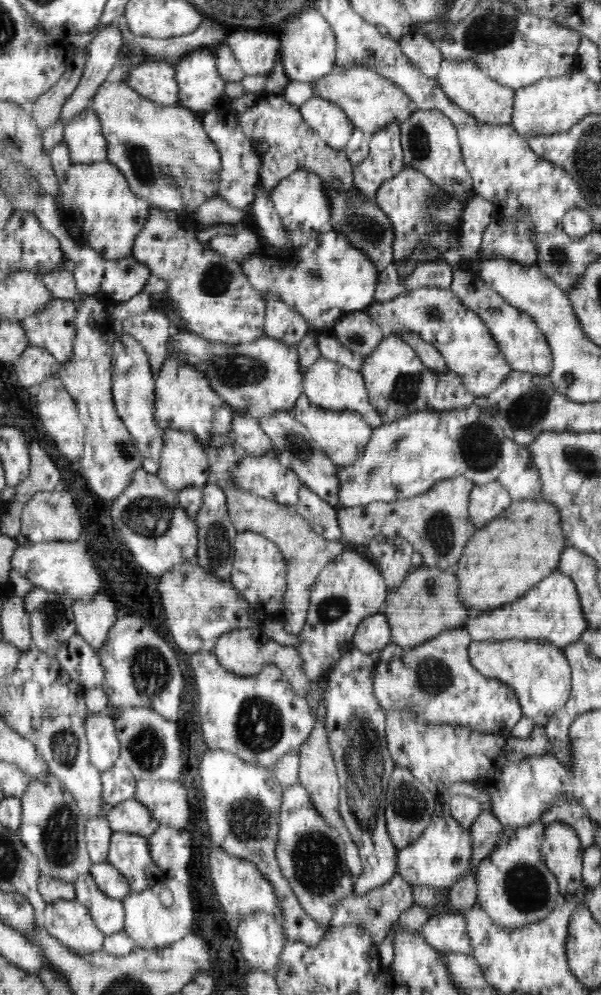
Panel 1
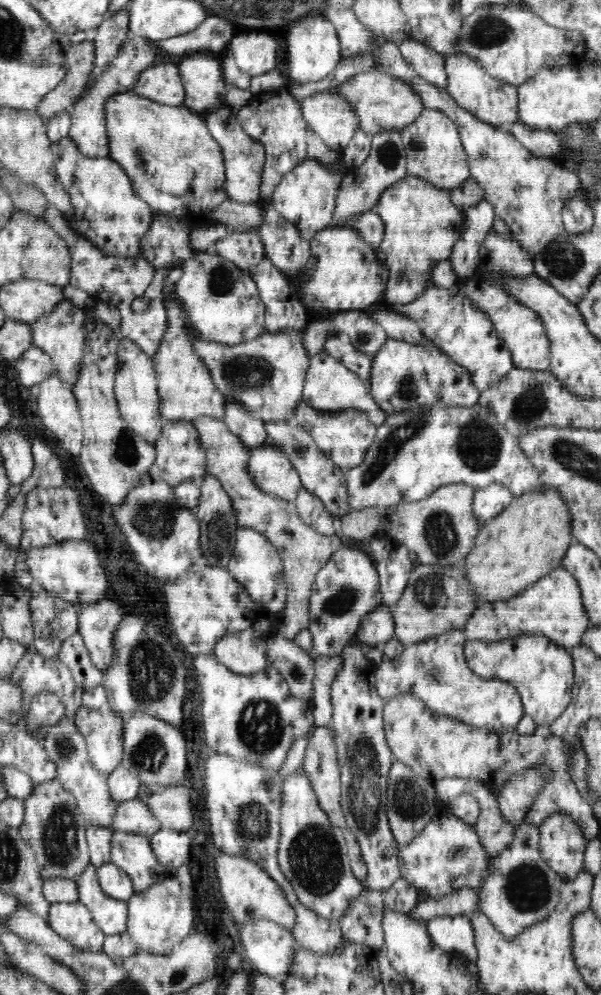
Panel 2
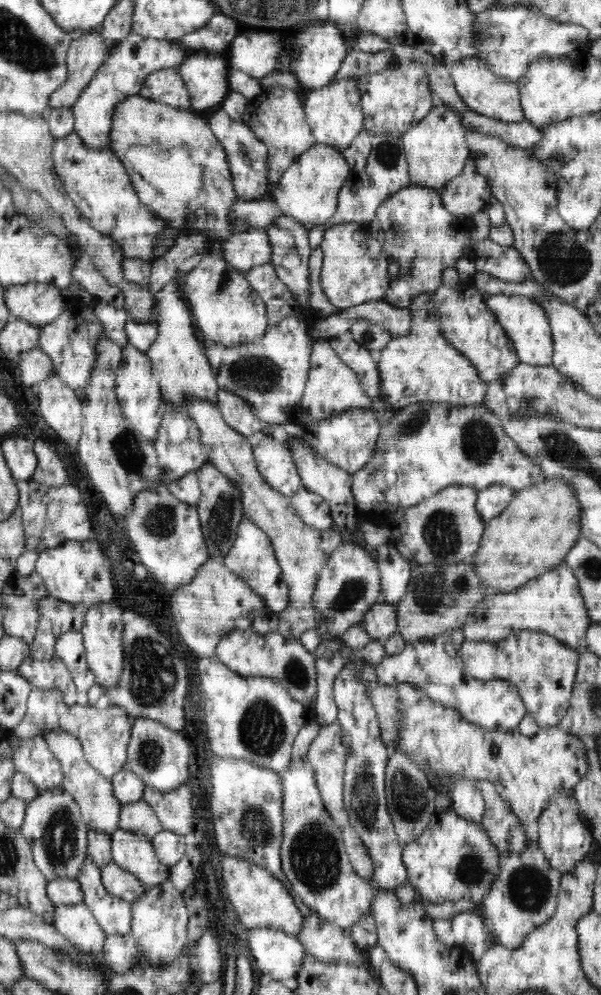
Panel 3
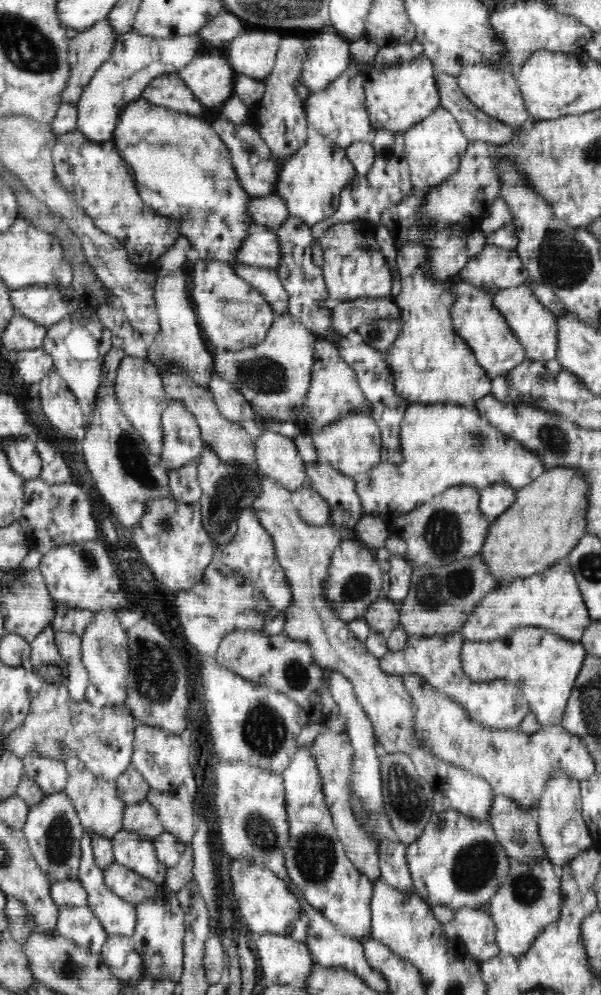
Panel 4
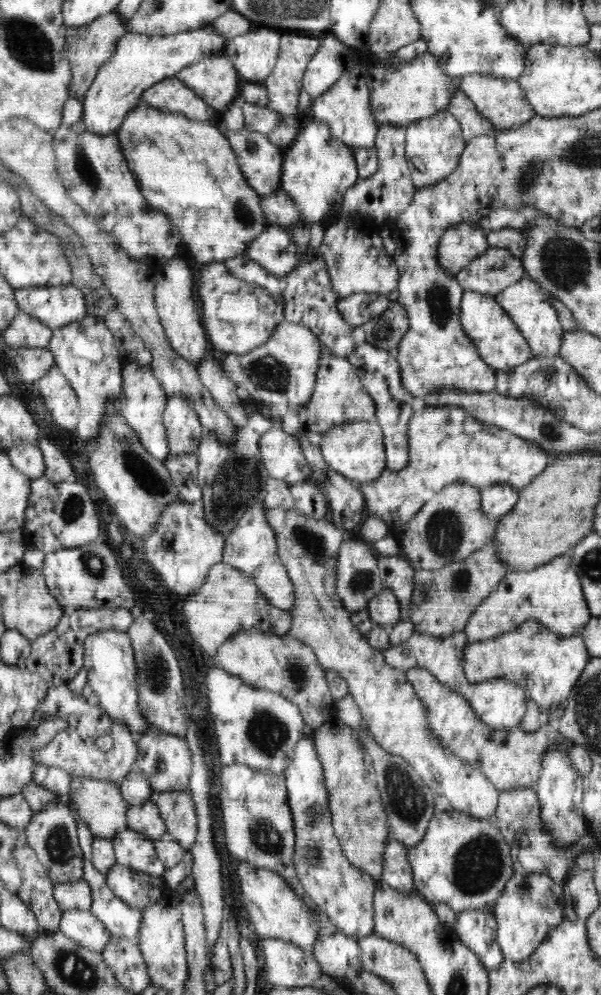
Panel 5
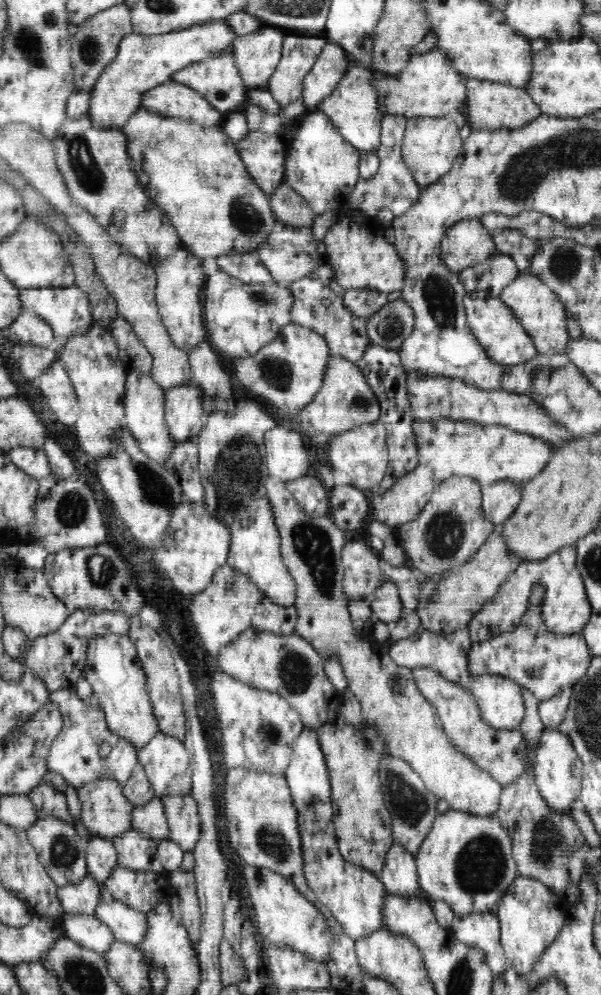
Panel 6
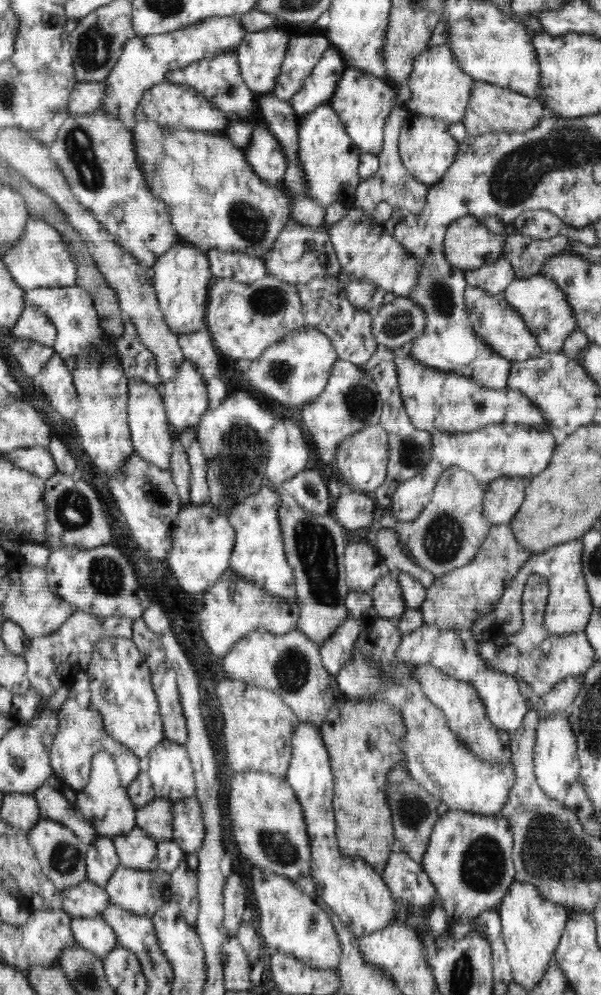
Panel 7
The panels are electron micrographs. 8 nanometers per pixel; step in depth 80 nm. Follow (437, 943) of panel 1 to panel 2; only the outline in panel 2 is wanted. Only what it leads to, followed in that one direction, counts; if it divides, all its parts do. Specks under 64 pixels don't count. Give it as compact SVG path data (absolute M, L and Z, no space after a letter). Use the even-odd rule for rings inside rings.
M470 915L436 917L427 922L428 935L441 950L458 953L476 963L476 933Z

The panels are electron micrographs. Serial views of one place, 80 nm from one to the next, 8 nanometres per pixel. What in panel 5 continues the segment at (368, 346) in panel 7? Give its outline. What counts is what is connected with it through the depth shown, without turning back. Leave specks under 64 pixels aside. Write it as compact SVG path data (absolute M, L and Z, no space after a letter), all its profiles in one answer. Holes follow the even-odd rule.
M306 257L303 260L302 266L286 276L288 285L283 292L285 319L309 328L334 355L349 358L358 346L352 336L356 326L352 326L337 307L340 296L332 288L328 268L319 262L311 264L311 260Z

